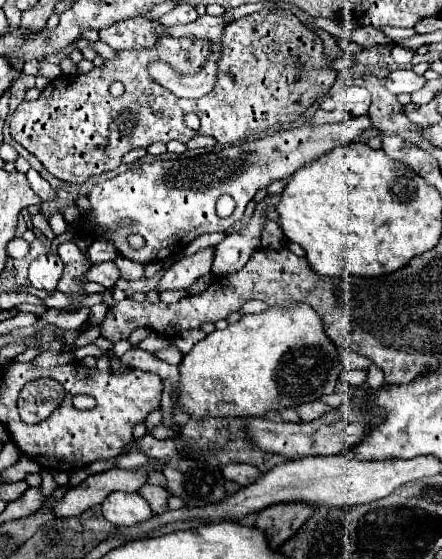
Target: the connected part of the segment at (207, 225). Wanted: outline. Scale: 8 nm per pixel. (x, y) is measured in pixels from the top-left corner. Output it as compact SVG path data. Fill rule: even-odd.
M370 114L346 118L340 124L324 126L302 126L280 130L264 138L246 140L244 144L230 146L226 150L208 152L194 158L174 158L174 160L154 160L148 164L134 166L124 174L100 182L92 188L88 196L92 204L92 218L88 218L88 236L94 236L98 226L108 226L116 250L134 262L148 264L180 254L196 236L204 232L226 232L244 214L246 204L254 198L256 190L270 186L274 180L288 180L298 168L310 164L322 154L336 146L354 142L372 126ZM228 194L236 200L236 208L228 218L216 214L216 200ZM132 218L132 226L122 226L120 222ZM140 234L144 238L144 248L134 250L128 244L128 236Z

